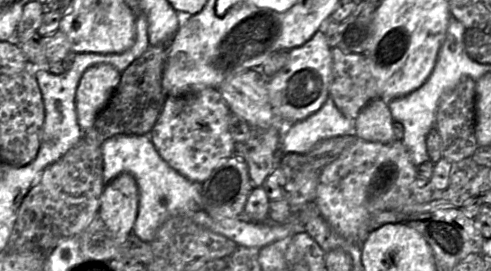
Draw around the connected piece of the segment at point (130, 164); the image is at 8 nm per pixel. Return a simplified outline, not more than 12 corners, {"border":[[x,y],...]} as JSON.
{"border":[[148,135],[102,144],[105,185],[139,194],[132,234],[150,243],[169,218],[203,210],[200,183],[171,168]]}

